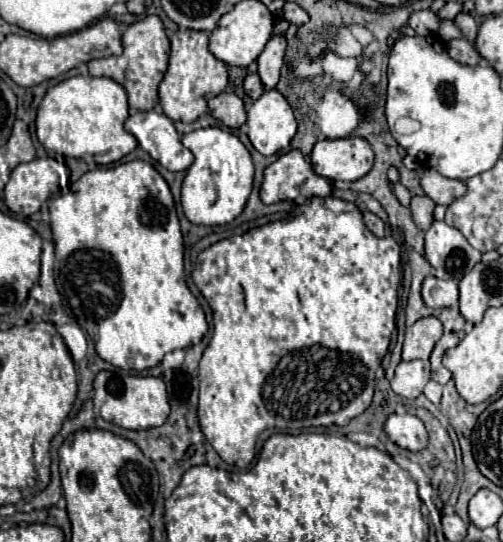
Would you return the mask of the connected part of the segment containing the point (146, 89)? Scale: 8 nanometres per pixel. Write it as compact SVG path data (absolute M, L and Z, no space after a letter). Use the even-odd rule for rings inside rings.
M146 16L128 26L122 36L124 52L120 56L108 56L100 60L88 62L88 72L92 76L106 76L122 84L128 92L128 104L136 110L152 110L158 100L158 84L164 78L168 68L168 54L170 54L170 40L166 36L164 24L158 16Z

